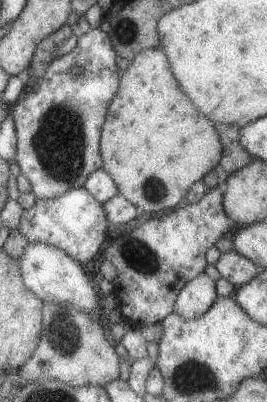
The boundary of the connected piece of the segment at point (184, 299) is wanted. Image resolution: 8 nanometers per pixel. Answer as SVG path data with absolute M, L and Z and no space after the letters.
M203 272L192 278L177 295L174 312L185 320L193 320L205 314L215 302L215 282Z

